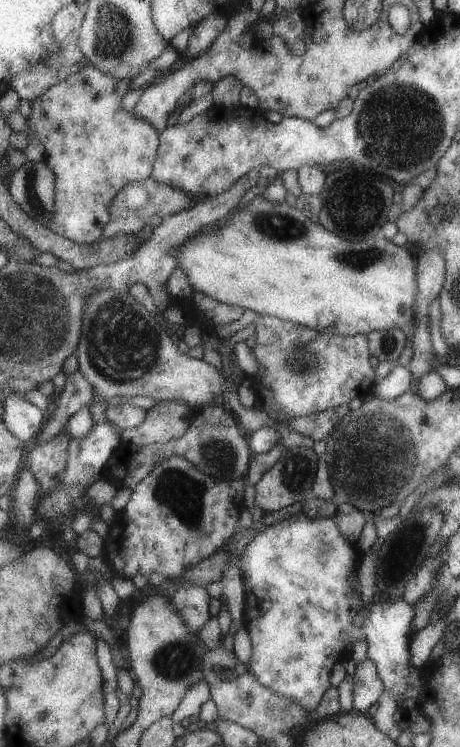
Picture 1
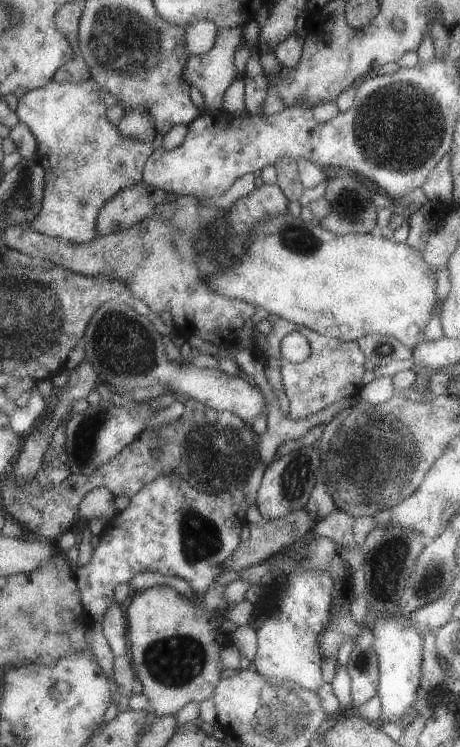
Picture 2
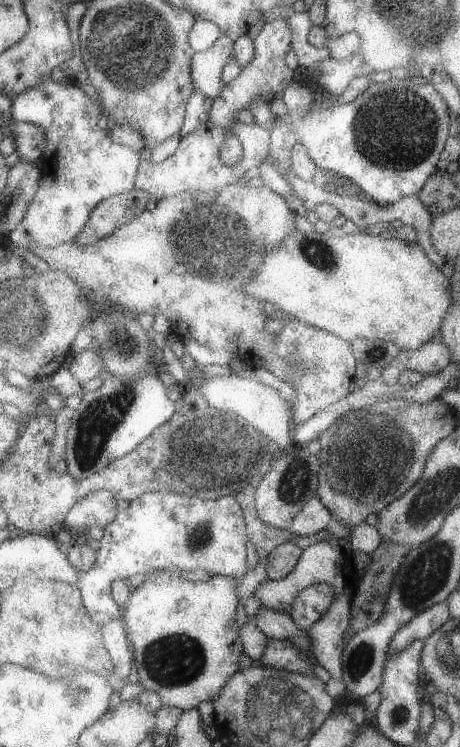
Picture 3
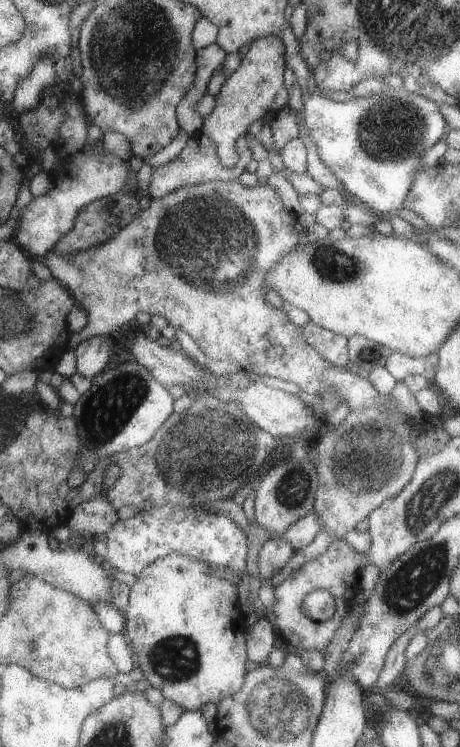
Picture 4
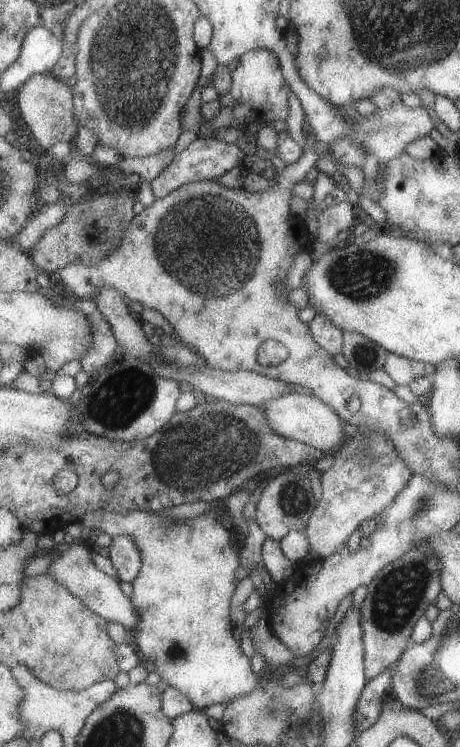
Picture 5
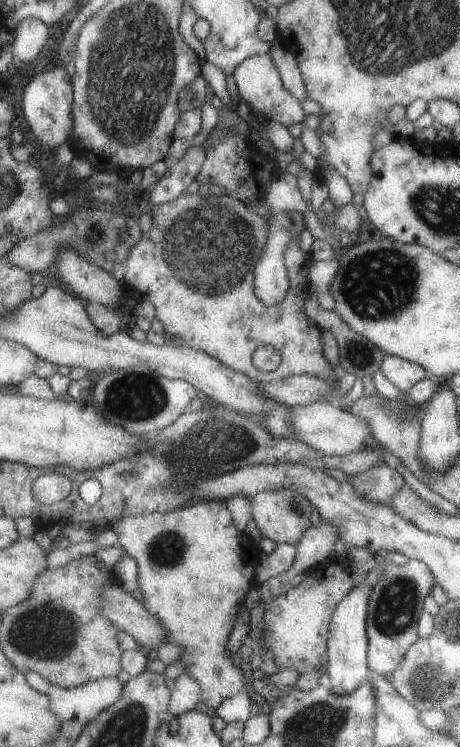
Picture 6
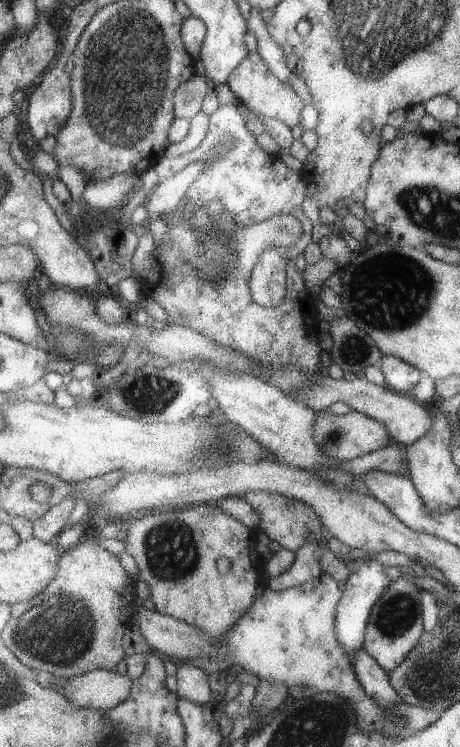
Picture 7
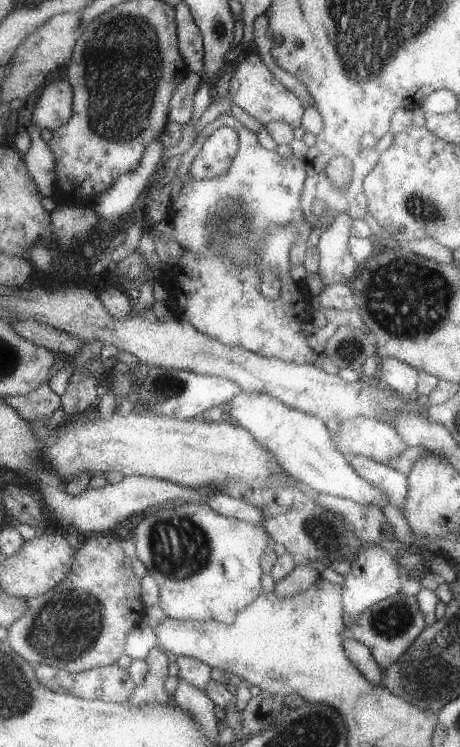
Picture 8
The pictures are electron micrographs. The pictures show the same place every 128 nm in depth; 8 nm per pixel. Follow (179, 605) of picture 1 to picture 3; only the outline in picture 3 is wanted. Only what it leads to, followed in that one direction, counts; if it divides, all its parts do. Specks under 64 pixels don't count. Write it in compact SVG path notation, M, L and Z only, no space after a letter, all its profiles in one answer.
M167 491L142 494L106 526L93 569L85 571L78 582L86 609L102 627L121 619L124 607L113 600L111 584L134 574L146 576L171 569L182 574L203 572L211 578L217 575L238 580L245 577L249 571L247 540L250 540L246 526L246 515L235 494L217 500Z

